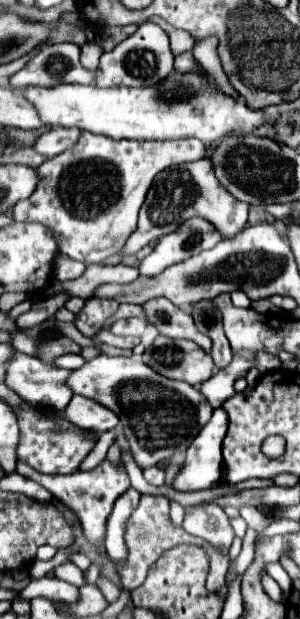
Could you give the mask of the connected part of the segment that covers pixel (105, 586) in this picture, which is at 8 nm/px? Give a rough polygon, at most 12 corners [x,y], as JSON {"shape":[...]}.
{"shape":[[105,577],[97,579],[97,587],[109,603],[121,595],[119,587]]}

